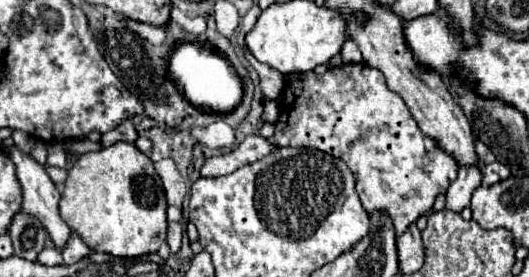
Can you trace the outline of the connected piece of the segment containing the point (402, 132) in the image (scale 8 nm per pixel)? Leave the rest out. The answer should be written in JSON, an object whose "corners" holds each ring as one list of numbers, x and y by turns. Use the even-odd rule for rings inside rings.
{"corners":[[366,63,332,67,324,75,308,71,302,73,300,79,288,79,278,105,280,117,268,141,274,147,312,147,342,159,356,177,356,193,366,213,372,215,378,211,390,217,396,235,402,235,418,217,428,215,436,197,444,195,458,175,458,163,454,163,450,155,442,155,442,151,418,131,406,103,386,87,382,73]]}

